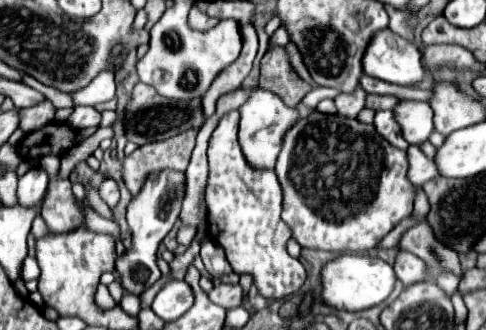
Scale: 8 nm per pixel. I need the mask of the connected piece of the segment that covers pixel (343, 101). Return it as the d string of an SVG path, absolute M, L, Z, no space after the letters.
M358 88L354 94L338 94L334 98L334 104L339 114L356 118L356 114L364 108L364 98L366 98L366 92Z

